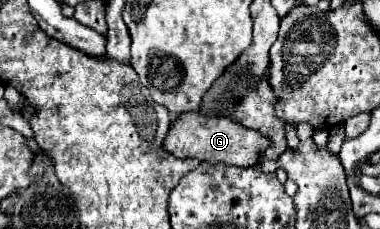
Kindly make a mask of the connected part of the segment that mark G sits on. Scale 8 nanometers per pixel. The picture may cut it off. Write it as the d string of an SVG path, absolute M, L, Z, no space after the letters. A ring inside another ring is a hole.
M182 113L168 131L168 141L164 147L174 157L196 157L200 161L208 161L212 165L226 163L236 167L256 167L262 161L262 153L270 147L268 137L258 131L246 129L244 125L226 119L226 117L206 117L202 113Z

